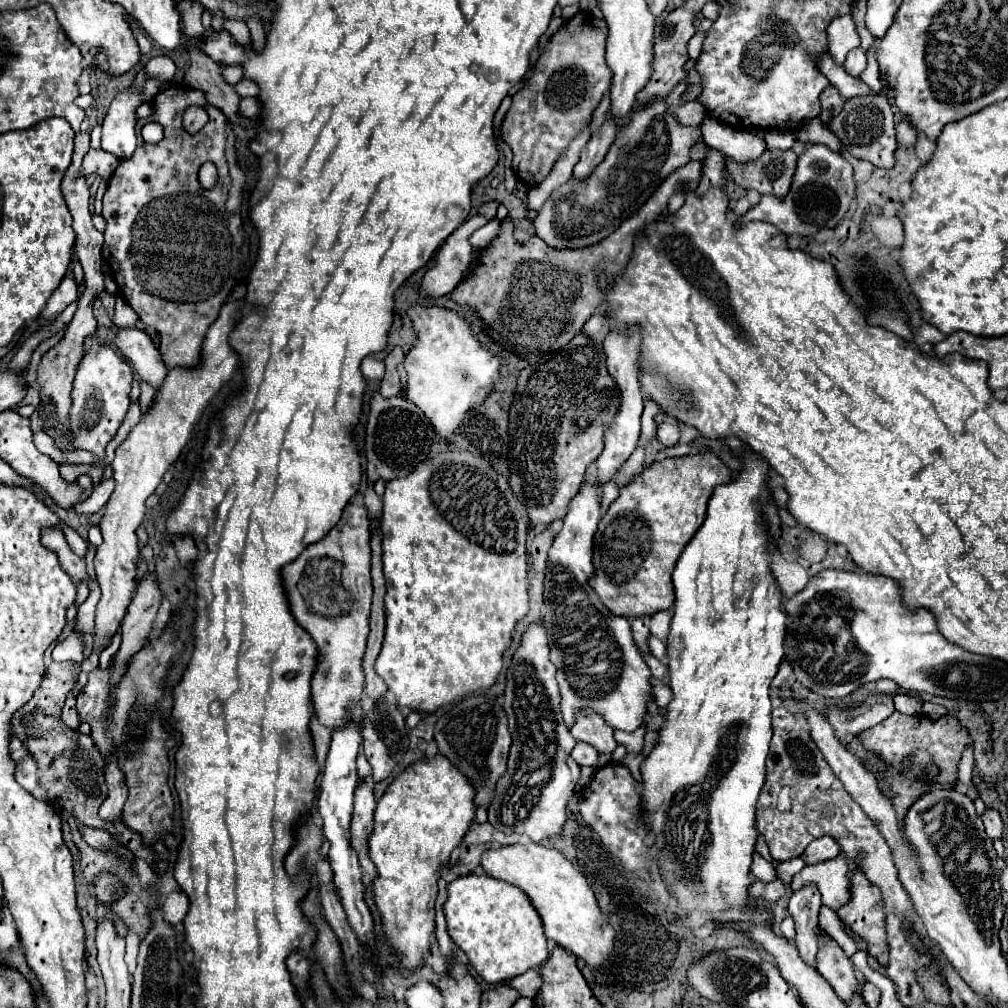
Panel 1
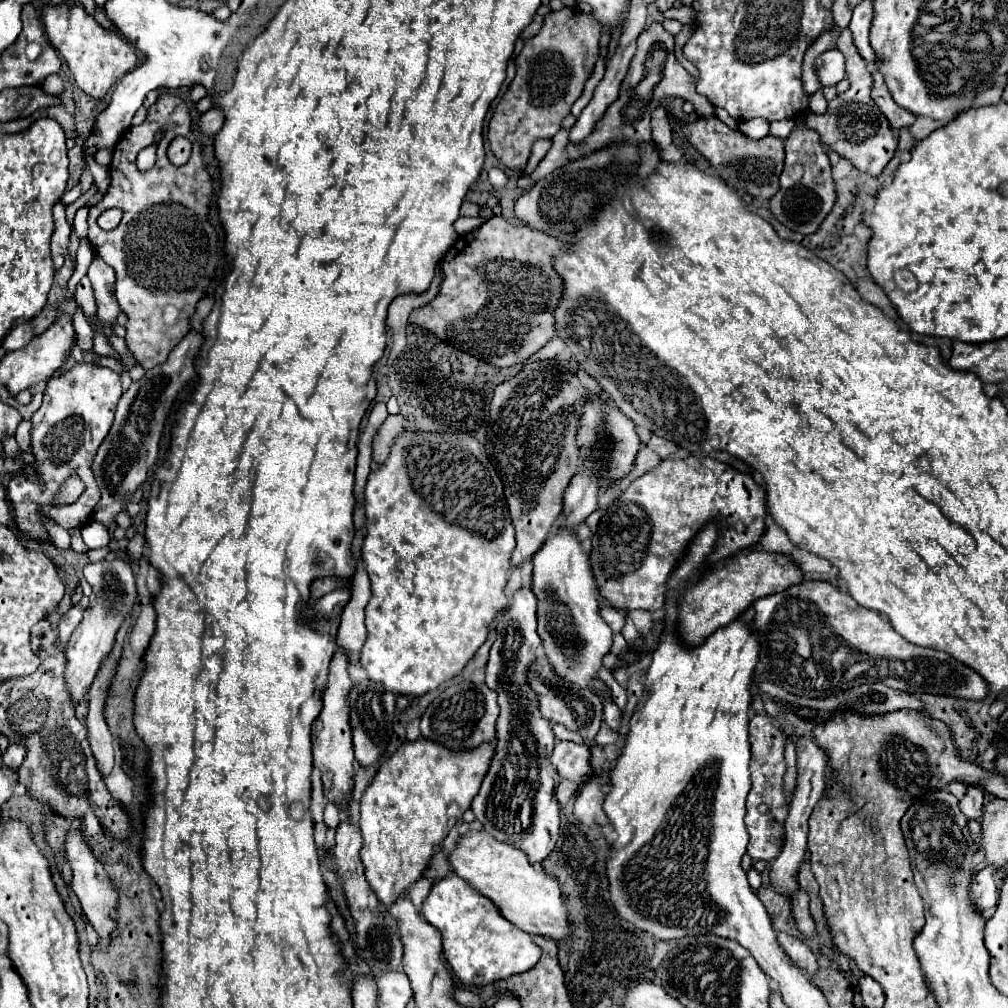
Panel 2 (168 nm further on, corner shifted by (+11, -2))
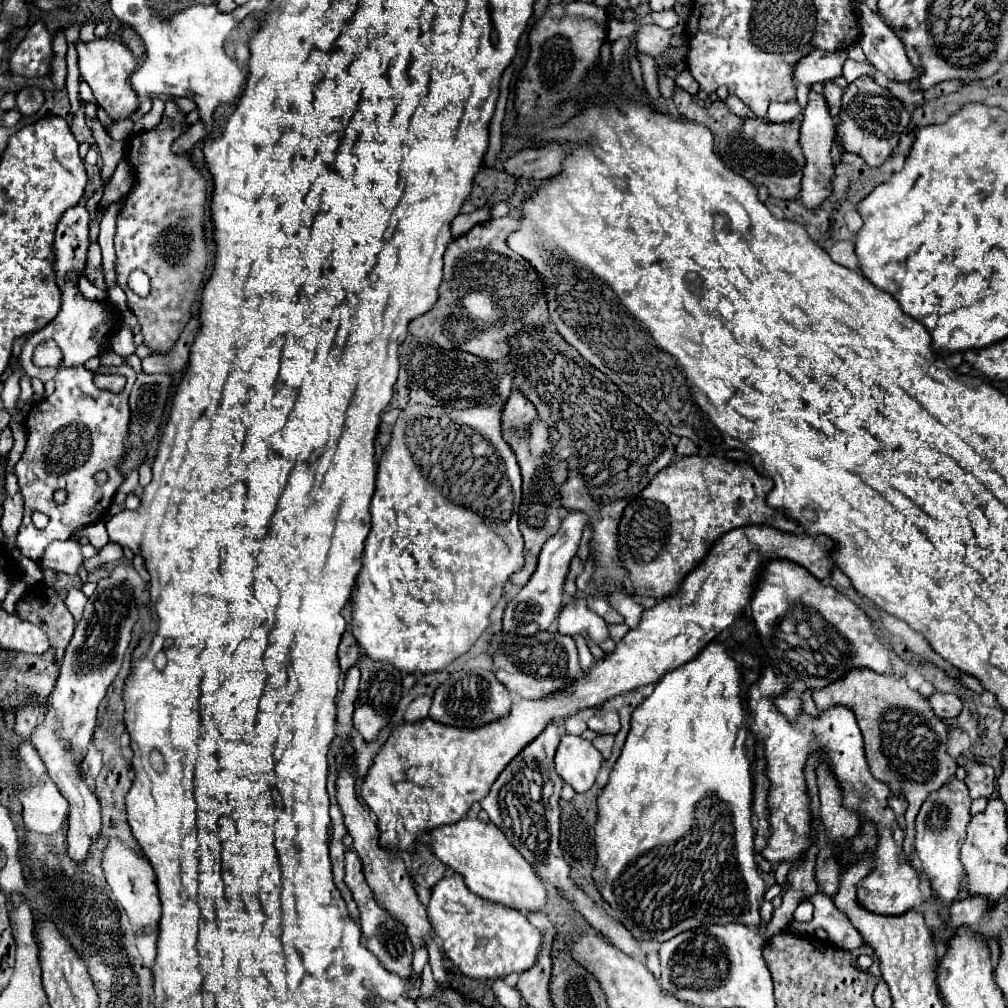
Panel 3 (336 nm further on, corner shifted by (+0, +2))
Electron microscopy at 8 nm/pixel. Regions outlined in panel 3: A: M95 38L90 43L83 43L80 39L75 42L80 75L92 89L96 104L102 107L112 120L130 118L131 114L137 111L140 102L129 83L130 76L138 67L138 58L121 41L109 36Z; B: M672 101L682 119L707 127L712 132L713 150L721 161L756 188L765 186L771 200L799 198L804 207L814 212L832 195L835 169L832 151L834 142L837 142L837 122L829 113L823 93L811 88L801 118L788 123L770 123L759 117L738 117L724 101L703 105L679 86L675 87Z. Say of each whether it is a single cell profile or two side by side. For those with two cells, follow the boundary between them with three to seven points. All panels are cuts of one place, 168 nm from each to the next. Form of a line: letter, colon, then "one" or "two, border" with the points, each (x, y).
A: one
B: two, border (801, 118), (798, 129), (798, 143), (804, 163), (798, 193), (799, 197)

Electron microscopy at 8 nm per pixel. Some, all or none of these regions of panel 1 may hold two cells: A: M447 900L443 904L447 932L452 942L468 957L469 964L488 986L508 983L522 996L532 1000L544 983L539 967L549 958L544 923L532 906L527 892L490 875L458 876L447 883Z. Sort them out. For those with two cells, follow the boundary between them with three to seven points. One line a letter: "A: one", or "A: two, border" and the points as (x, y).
A: two, border (538, 968), (526, 970), (514, 976), (508, 982)

